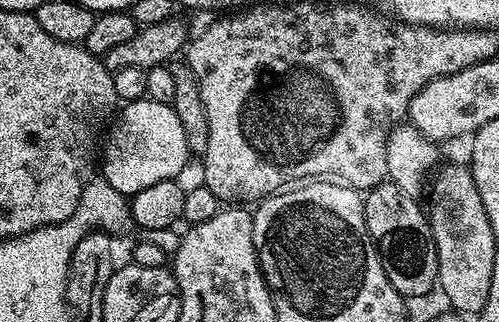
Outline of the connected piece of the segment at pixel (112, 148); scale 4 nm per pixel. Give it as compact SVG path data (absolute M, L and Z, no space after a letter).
M147 98L129 100L119 112L111 121L102 144L102 179L129 198L138 194L138 190L146 190L146 186L154 186L154 182L177 179L190 161L190 153L182 122L178 122L172 105Z

